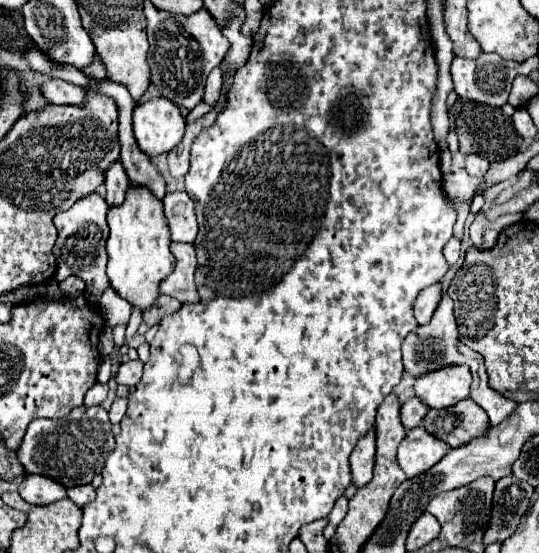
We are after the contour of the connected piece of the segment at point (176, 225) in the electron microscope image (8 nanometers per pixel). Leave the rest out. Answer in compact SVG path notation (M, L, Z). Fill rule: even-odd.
M170 192L164 196L164 216L170 226L172 240L194 242L198 224L194 214L194 202L186 192Z

